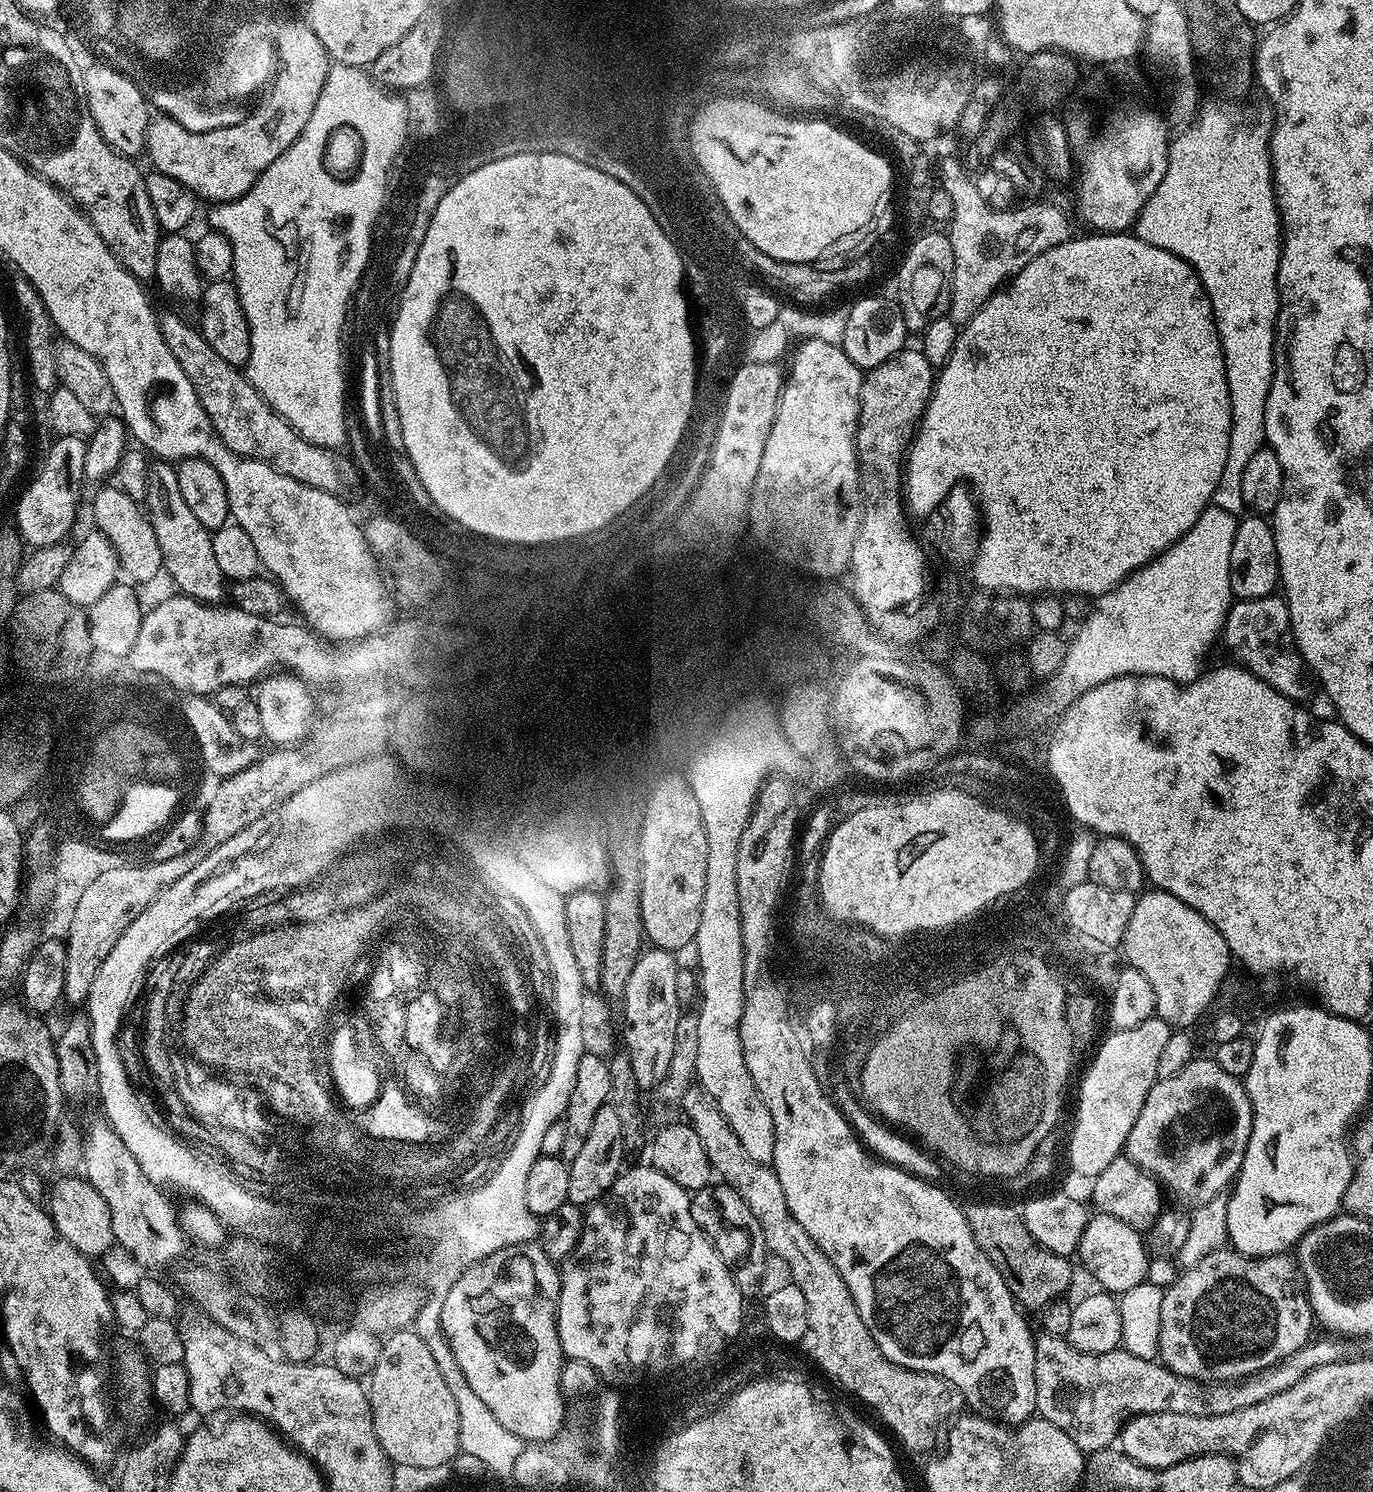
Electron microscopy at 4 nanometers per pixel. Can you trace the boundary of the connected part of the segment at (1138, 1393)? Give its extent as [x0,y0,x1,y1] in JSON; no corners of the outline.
[1034,1330,1349,1454]

